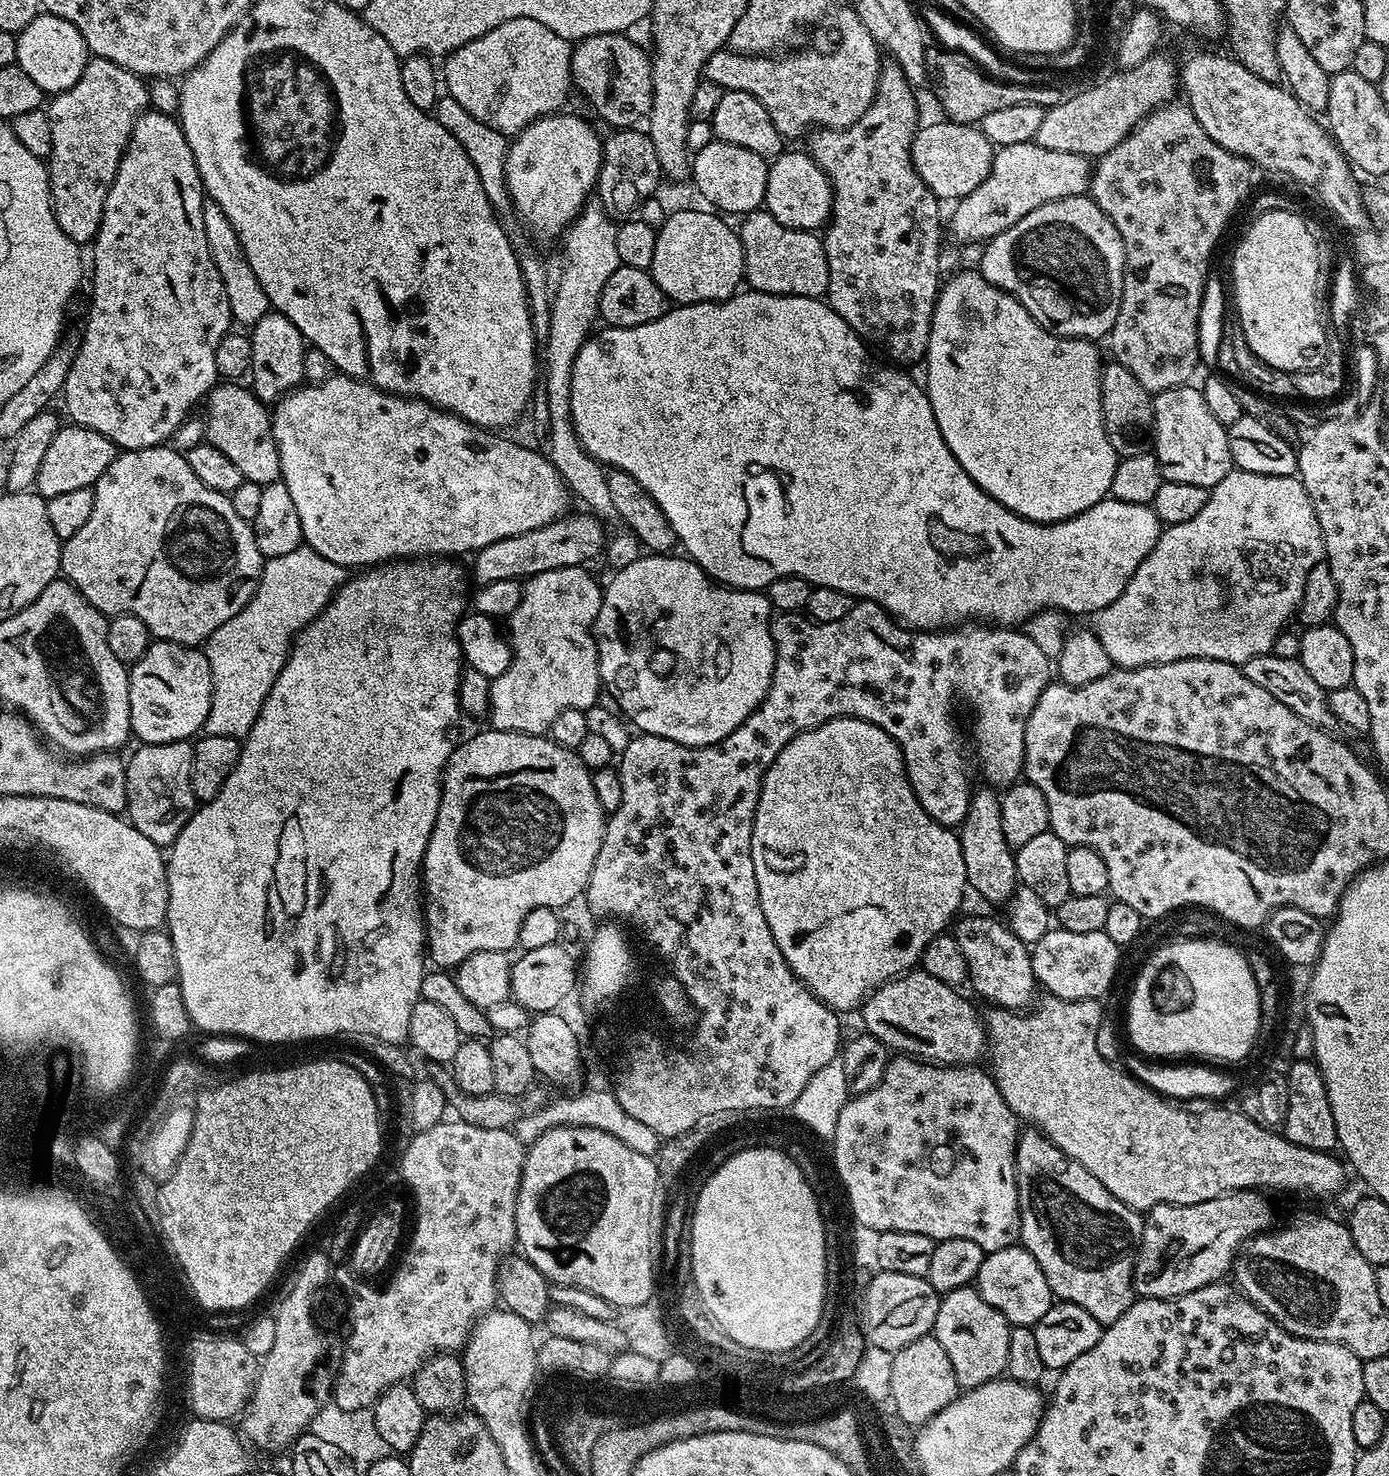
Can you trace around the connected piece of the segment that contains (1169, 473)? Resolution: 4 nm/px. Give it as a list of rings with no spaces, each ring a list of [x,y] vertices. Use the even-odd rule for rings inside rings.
[[[1191,383],[1181,384],[1179,388],[1171,388],[1165,392],[1158,392],[1152,398],[1152,420],[1156,424],[1156,448],[1154,455],[1160,463],[1160,475],[1170,482],[1186,482],[1190,486],[1202,486],[1212,489],[1226,474],[1234,470],[1227,427],[1210,414],[1206,406],[1206,398],[1202,398],[1200,388]]]

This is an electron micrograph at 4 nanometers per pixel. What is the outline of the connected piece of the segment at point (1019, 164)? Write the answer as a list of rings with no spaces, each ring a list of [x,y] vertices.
[[[1035,142],[1031,144],[1019,144],[1018,146],[1006,146],[1005,148],[997,147],[992,158],[992,169],[986,178],[986,182],[982,182],[982,186],[978,186],[978,190],[974,190],[970,194],[966,194],[962,199],[955,201],[952,212],[952,236],[953,241],[960,244],[987,242],[993,236],[1002,234],[1010,226],[1014,226],[1014,222],[1018,222],[1022,218],[1026,218],[1026,214],[1030,214],[1030,210],[1038,210],[1038,206],[1042,206],[1051,200],[1061,200],[1067,196],[1083,196],[1090,188],[1090,160],[1087,156],[1079,156],[1078,154],[1066,154],[1062,150],[1046,150],[1046,146],[1038,146]]]

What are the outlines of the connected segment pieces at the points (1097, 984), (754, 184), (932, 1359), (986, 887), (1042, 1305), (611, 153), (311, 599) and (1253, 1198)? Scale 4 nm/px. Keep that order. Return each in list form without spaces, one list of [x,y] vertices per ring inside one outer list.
[[[1051,928],[1030,951],[1036,983],[1047,995],[1056,996],[1059,1000],[1100,1000],[1116,980],[1116,966],[1120,962],[1122,948],[1104,931],[1079,934]]]
[[[714,138],[691,157],[690,180],[696,183],[701,198],[708,203],[705,205],[711,206],[717,213],[747,214],[757,211],[763,205],[768,185],[768,165],[769,161],[754,154],[754,150],[746,150],[746,146],[734,146]]]
[[[929,1334],[918,1338],[914,1342],[902,1346],[898,1351],[893,1352],[892,1356],[893,1365],[891,1367],[889,1393],[894,1396],[893,1405],[898,1408],[898,1414],[901,1415],[906,1423],[922,1420],[929,1413],[937,1416],[942,1409],[950,1406],[950,1402],[956,1400],[958,1385],[954,1374],[954,1366],[950,1366],[950,1358],[946,1354],[946,1350],[942,1350],[942,1342],[938,1342],[935,1335]]]
[[[977,787],[973,791],[972,801],[966,810],[966,818],[958,828],[962,846],[962,862],[966,862],[968,888],[976,891],[982,899],[1004,906],[1011,900],[1013,892],[1018,887],[1016,858],[1014,849],[1006,842],[1006,834],[1002,834],[1001,797],[995,787],[983,787]]]
[[[1022,1246],[987,1253],[976,1275],[974,1287],[1012,1326],[1034,1326],[1042,1314],[1046,1314],[1053,1299],[1050,1282],[1046,1282],[1046,1274],[1042,1274],[1042,1266],[1038,1266],[1038,1262],[1034,1262],[1034,1254]]]
[[[639,127],[622,128],[611,133],[613,136],[609,140],[605,139],[600,153],[600,173],[596,179],[594,189],[598,202],[604,208],[605,214],[614,222],[623,222],[635,217],[650,197],[657,195],[662,173],[658,162],[658,153],[654,151],[654,142],[650,142],[647,131]]]
[[[307,546],[291,554],[265,559],[262,578],[250,602],[246,602],[230,622],[222,622],[202,645],[212,675],[210,714],[206,714],[203,726],[207,735],[218,738],[247,736],[282,666],[288,661],[297,632],[318,618],[345,579],[346,569],[342,565],[322,558],[318,550]]]
[[[1245,1190],[1243,1192],[1227,1192],[1225,1196],[1218,1198],[1210,1198],[1206,1202],[1198,1202],[1197,1204],[1159,1204],[1148,1209],[1144,1216],[1144,1229],[1138,1241],[1136,1249],[1136,1265],[1132,1271],[1132,1286],[1137,1297],[1145,1300],[1169,1300],[1175,1296],[1182,1294],[1190,1294],[1194,1290],[1198,1290],[1207,1284],[1214,1284],[1223,1281],[1225,1277],[1231,1273],[1232,1265],[1236,1263],[1236,1254],[1252,1239],[1262,1232],[1269,1231],[1273,1227],[1272,1221],[1272,1204],[1267,1200],[1265,1193],[1260,1190]]]

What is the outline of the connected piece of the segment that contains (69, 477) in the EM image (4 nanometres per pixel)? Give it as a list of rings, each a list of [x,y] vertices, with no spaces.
[[[69,423],[54,434],[54,442],[50,442],[46,455],[42,458],[42,466],[38,466],[38,478],[34,488],[45,500],[54,498],[54,494],[67,494],[69,490],[92,488],[106,474],[106,466],[114,462],[118,449],[110,438],[98,434],[98,430],[83,428],[81,424]]]

